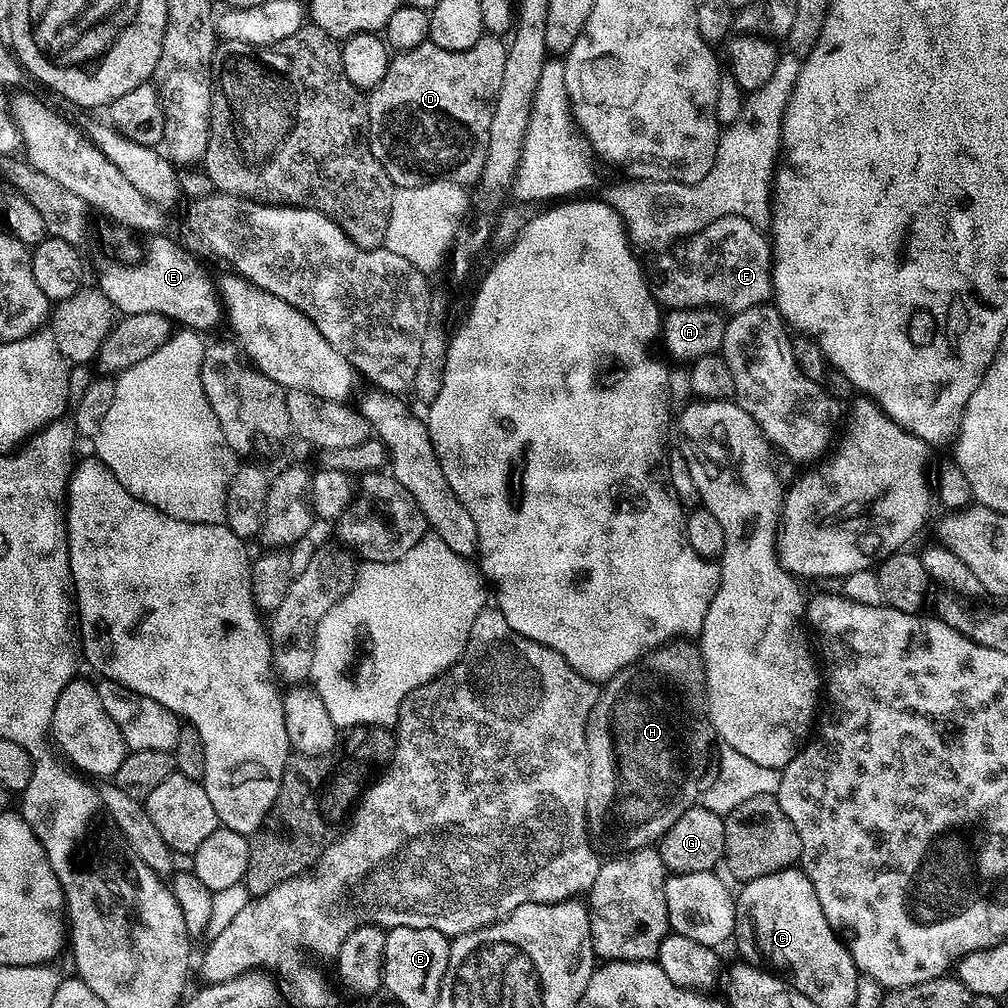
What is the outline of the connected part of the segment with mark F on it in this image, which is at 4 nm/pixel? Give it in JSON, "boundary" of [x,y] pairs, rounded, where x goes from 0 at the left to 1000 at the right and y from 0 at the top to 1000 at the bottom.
{"boundary":[[[717,214],[704,220],[678,240],[666,243],[667,254],[659,258],[659,266],[646,271],[645,285],[652,302],[660,307],[705,306],[718,312],[744,308],[750,302],[767,297],[766,292],[766,243],[763,235],[753,230],[747,219],[735,214]]]}

